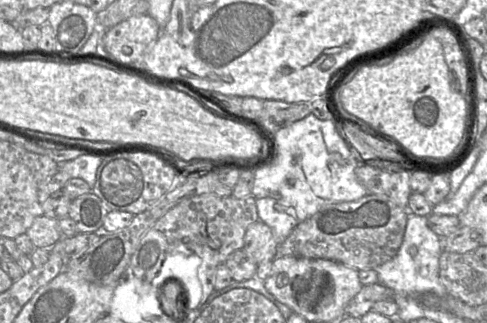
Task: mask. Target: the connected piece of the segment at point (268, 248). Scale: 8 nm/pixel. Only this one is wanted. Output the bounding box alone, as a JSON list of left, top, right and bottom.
[243,220,278,264]

